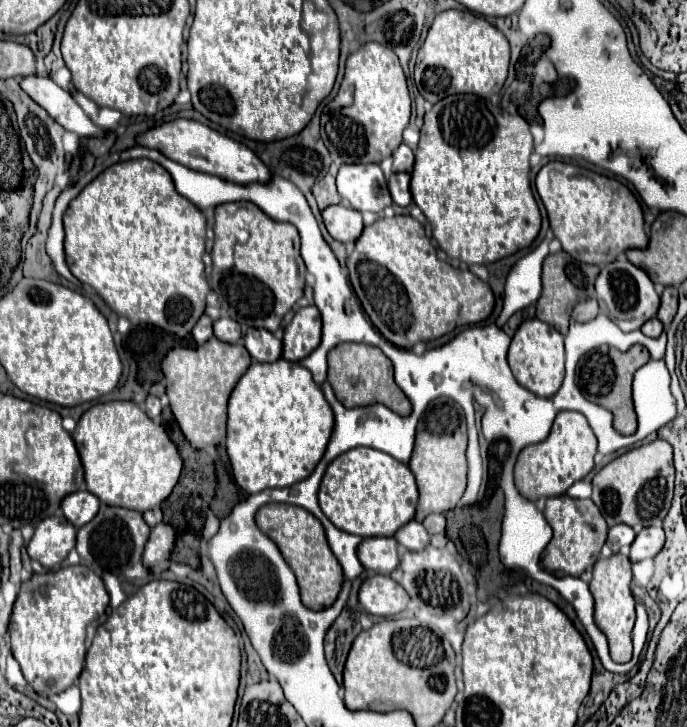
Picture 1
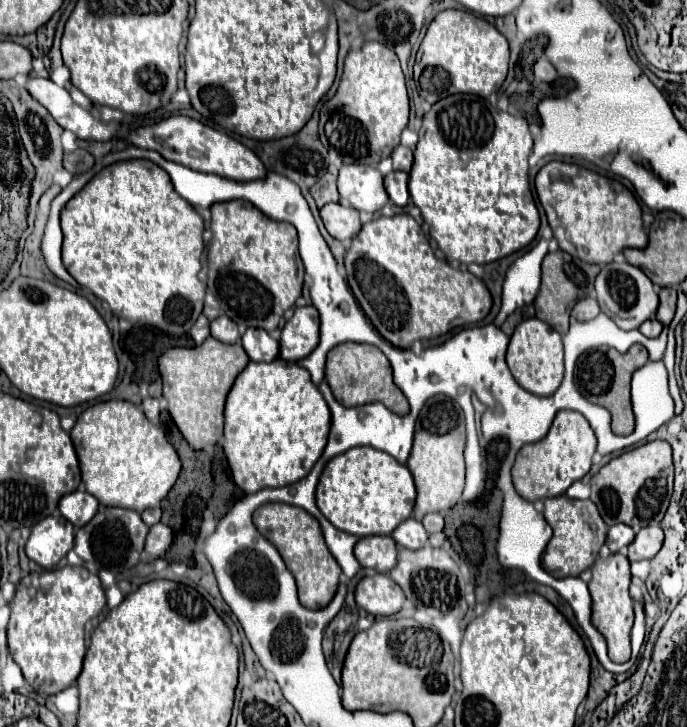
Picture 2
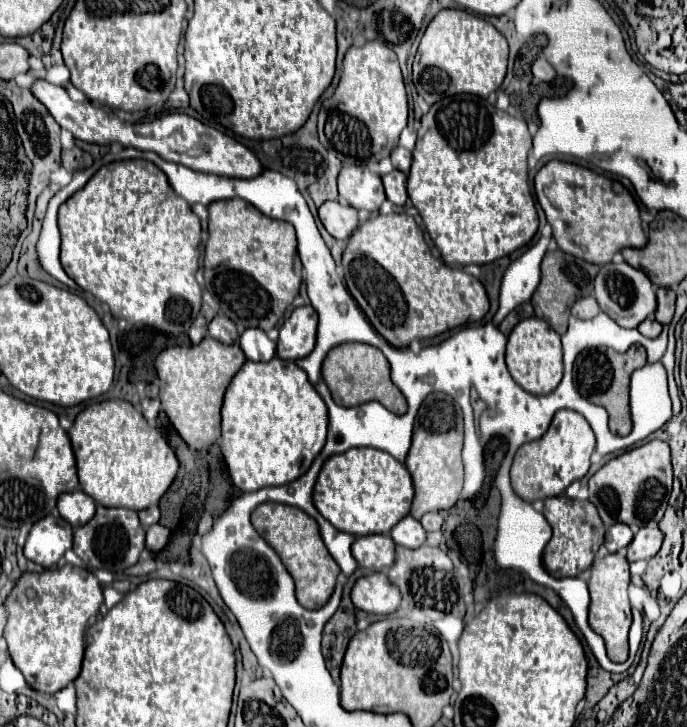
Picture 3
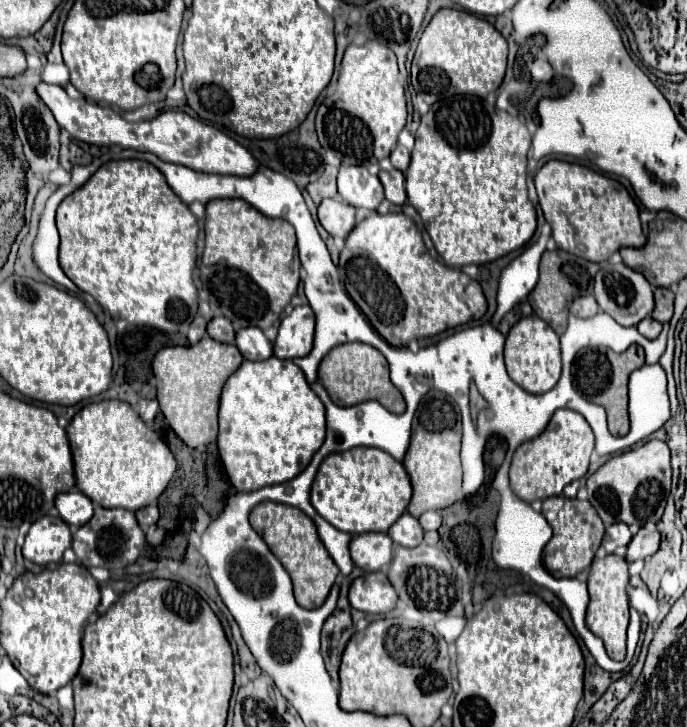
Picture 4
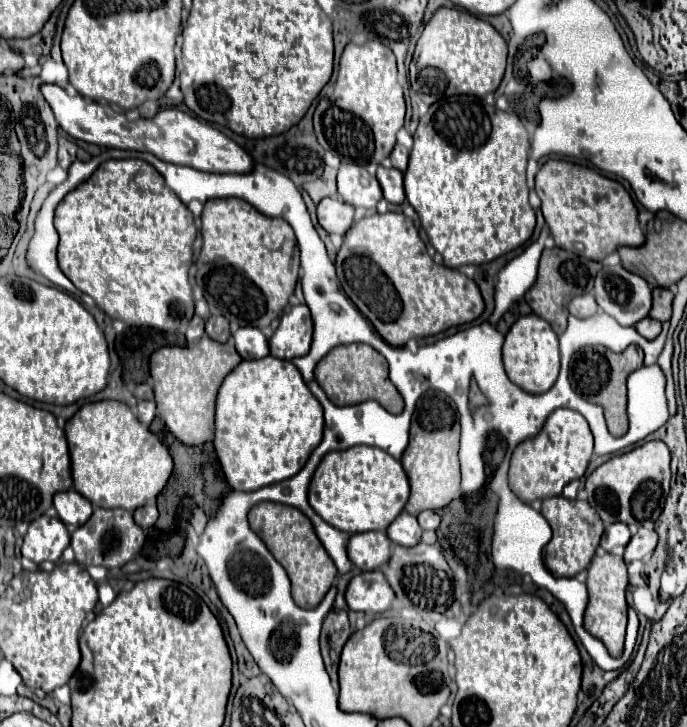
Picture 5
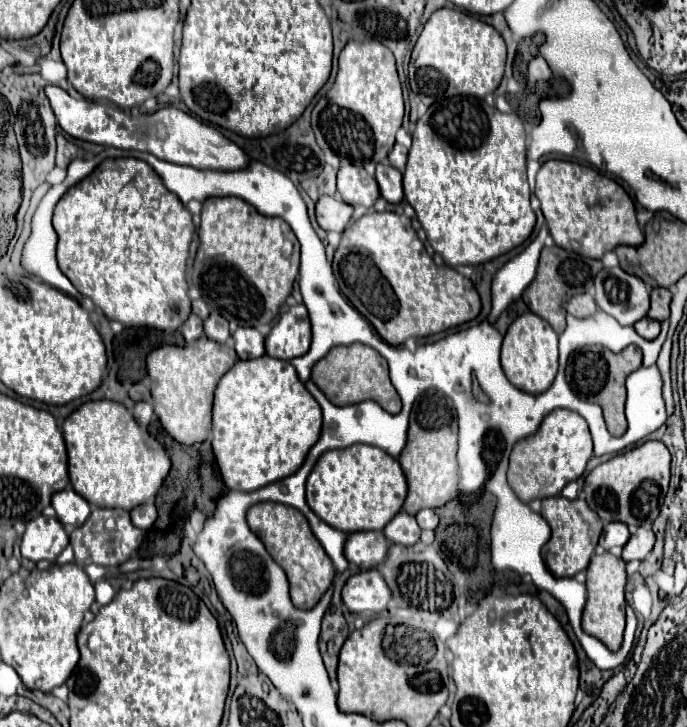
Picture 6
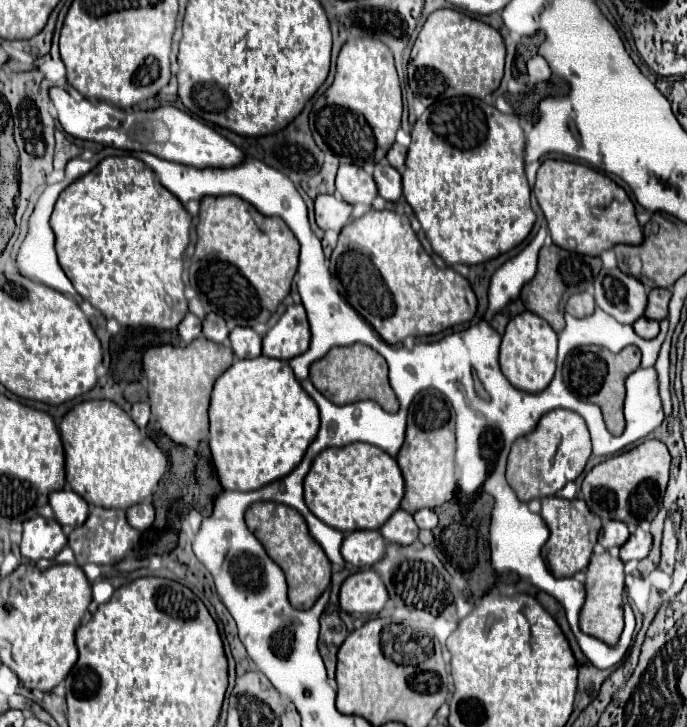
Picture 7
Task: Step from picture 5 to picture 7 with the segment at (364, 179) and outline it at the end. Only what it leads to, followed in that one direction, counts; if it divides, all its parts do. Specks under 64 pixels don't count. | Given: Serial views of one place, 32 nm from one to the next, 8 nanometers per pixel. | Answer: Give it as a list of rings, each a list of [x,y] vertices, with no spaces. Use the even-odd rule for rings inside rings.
[[[342,164],[336,174],[336,194],[342,196],[348,204],[366,204],[370,206],[376,198],[376,184],[364,168],[354,164]]]

